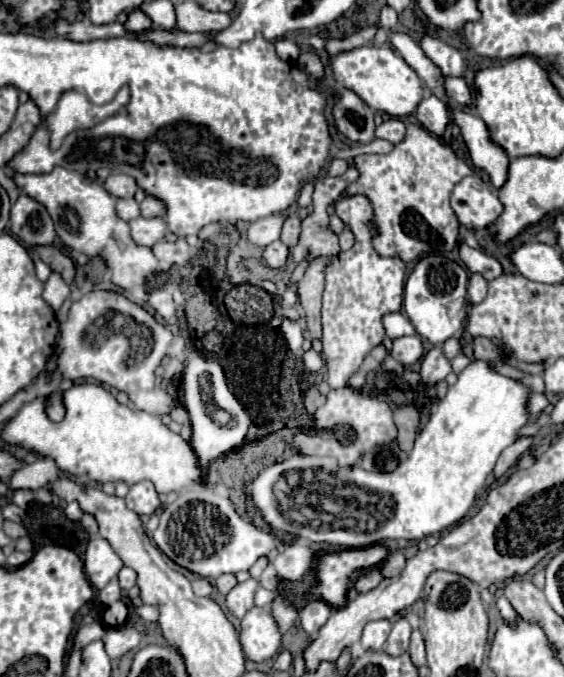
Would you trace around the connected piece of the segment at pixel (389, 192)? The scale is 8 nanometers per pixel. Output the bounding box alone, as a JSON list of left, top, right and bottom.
[345,124,473,262]

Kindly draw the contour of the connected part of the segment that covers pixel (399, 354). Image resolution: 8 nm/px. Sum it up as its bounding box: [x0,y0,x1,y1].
[391,336,423,366]

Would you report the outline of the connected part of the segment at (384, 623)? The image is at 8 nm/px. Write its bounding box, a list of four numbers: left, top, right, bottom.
[361,620,391,652]

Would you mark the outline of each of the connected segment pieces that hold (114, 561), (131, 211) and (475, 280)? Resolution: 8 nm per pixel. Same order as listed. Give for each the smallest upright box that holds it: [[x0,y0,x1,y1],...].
[[85,538,123,590],[119,200,139,220],[467,274,487,304]]

